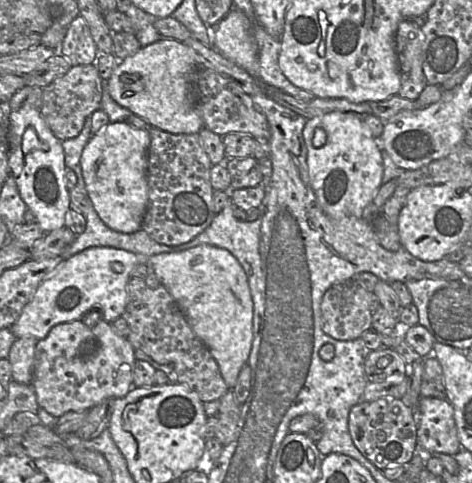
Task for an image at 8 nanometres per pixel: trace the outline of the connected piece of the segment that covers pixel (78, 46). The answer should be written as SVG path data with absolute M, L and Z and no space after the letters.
M82 16L75 17L68 26L58 53L72 66L93 64L96 60L98 49L89 26Z

